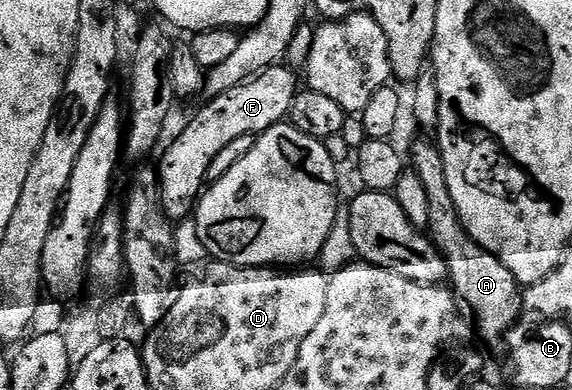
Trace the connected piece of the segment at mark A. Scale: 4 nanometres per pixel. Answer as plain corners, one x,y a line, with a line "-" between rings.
420,136
420,139
413,144
410,170
418,176
418,180
422,180
426,188
426,200
430,200
430,216
426,230
433,244
440,249
440,255
446,260
451,289
467,309
468,306
472,309
472,314
476,317
474,330
477,330
490,345
496,346
499,342
501,345
506,328
513,325
518,318
516,308
518,310
522,304
520,283
516,281
510,268
506,268
506,264
498,260
496,254
486,252
486,248
479,246
468,235
468,229
465,228
454,200
450,196
444,161
440,155
440,147
435,141

